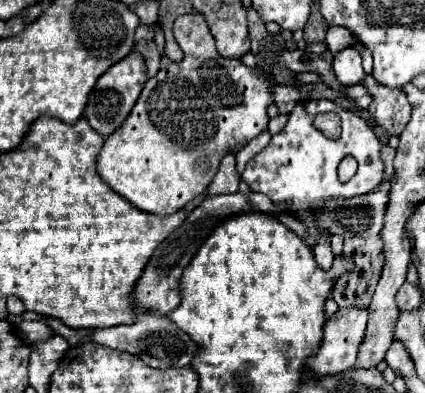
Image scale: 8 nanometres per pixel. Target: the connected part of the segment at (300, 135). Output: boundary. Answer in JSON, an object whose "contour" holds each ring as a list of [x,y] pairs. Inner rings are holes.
{"contour":[[[316,99],[316,101],[308,101],[308,103],[298,103],[292,109],[290,119],[284,125],[284,129],[280,133],[272,135],[266,149],[262,149],[258,155],[254,155],[248,161],[248,165],[242,173],[242,181],[248,183],[248,187],[252,191],[260,191],[260,193],[268,195],[278,205],[288,205],[290,209],[300,209],[298,221],[306,227],[306,243],[310,247],[316,247],[318,241],[330,241],[332,235],[324,233],[324,229],[316,229],[316,225],[312,225],[310,217],[316,217],[316,213],[312,213],[312,209],[308,209],[308,205],[324,203],[330,199],[352,199],[352,197],[358,197],[358,195],[364,195],[368,191],[376,189],[378,183],[382,181],[380,141],[376,139],[372,127],[362,117],[358,117],[352,111],[342,109],[334,101]],[[326,111],[338,113],[342,119],[342,135],[338,139],[328,139],[314,127],[314,117],[318,113],[326,113]],[[346,155],[352,155],[358,161],[358,173],[348,183],[342,183],[336,175],[336,169]]]}

